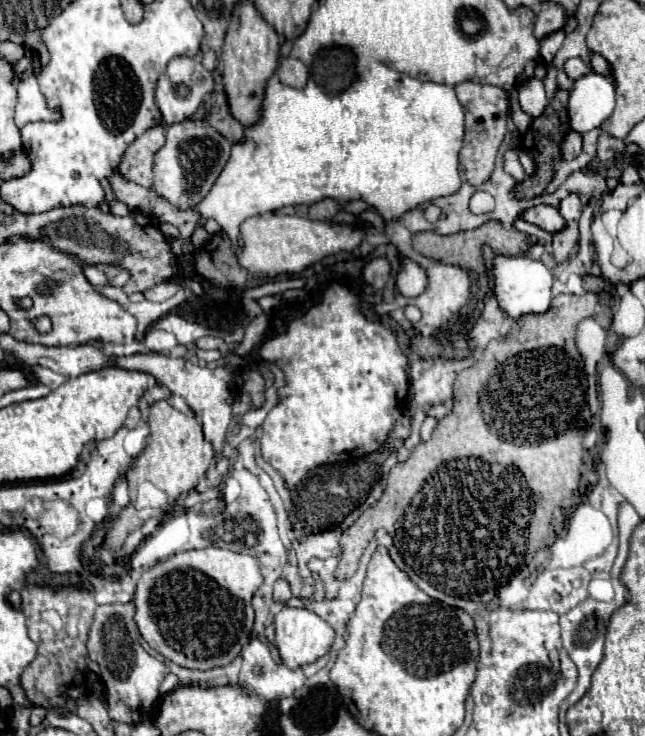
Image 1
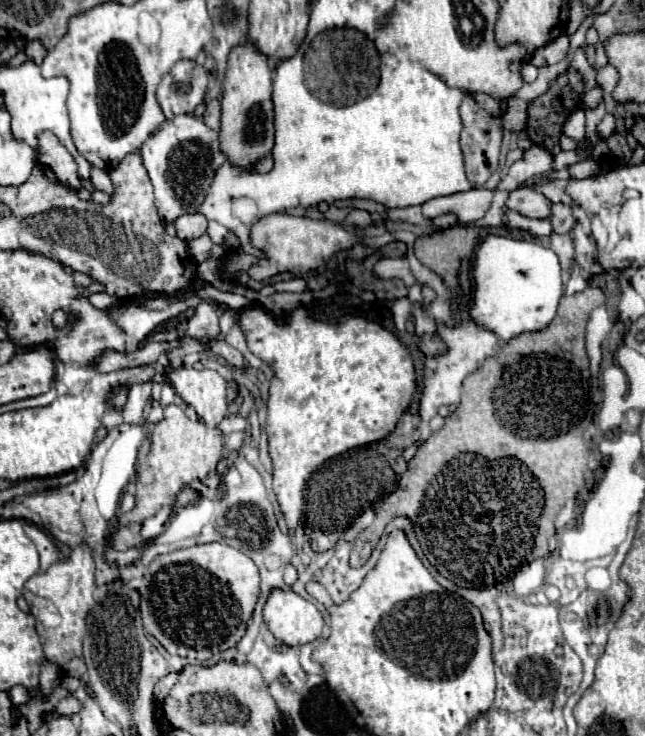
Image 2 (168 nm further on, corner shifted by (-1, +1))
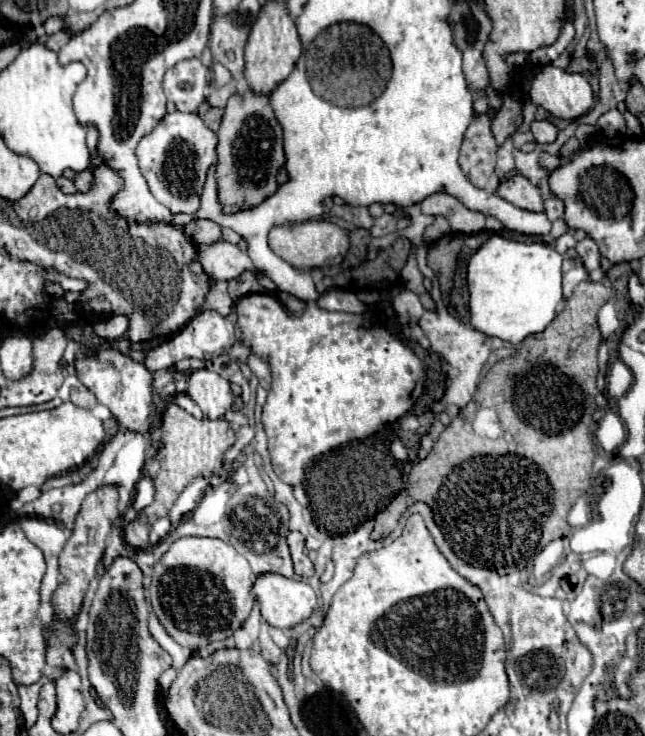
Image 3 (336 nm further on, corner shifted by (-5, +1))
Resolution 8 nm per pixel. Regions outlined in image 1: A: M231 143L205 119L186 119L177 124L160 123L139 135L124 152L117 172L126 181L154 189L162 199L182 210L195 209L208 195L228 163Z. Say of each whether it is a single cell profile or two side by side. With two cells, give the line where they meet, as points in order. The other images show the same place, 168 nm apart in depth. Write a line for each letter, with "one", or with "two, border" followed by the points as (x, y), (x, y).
A: two, border (169, 125), (165, 131), (163, 144), (153, 154), (153, 188)

